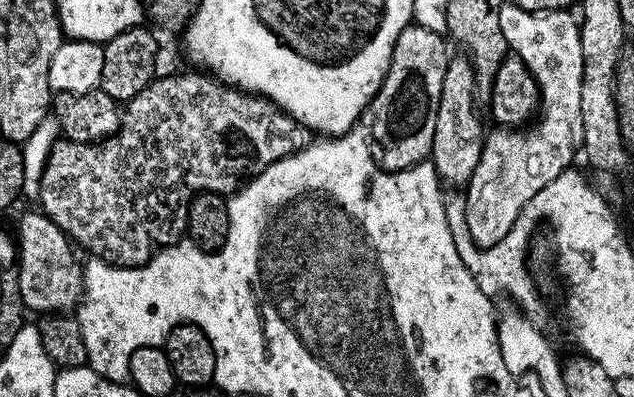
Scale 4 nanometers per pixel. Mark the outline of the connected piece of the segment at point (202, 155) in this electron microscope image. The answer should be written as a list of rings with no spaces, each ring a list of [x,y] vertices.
[[[205,73],[201,75],[179,75],[175,77],[156,77],[145,88],[142,89],[131,101],[126,102],[121,113],[119,130],[112,137],[106,137],[104,141],[96,141],[90,145],[68,141],[66,139],[56,140],[55,146],[47,156],[47,162],[43,168],[43,174],[39,180],[39,191],[37,200],[41,204],[41,212],[76,246],[84,245],[92,249],[96,258],[110,261],[116,265],[144,265],[148,259],[154,257],[160,249],[168,245],[178,245],[184,240],[187,230],[187,206],[196,194],[218,193],[230,195],[240,188],[248,179],[256,177],[261,170],[285,159],[290,153],[301,151],[310,145],[313,134],[309,127],[302,125],[297,119],[293,119],[280,105],[274,105],[272,101],[258,94],[248,93],[246,90],[236,89],[235,86],[223,84],[222,81]]]

